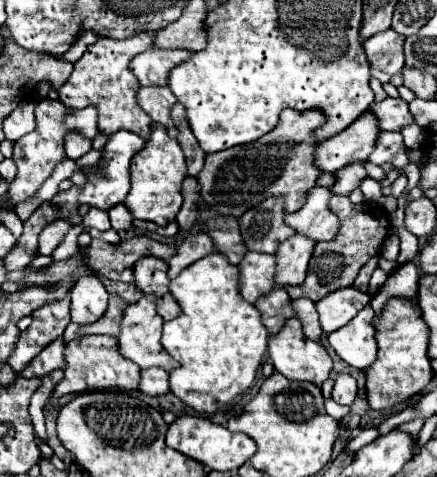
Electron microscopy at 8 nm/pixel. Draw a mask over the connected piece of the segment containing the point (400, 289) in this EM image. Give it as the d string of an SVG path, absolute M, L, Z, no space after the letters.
M404 263L400 265L386 281L386 285L378 291L378 295L372 299L372 309L380 313L390 297L404 297L414 299L418 295L418 267L416 263Z

